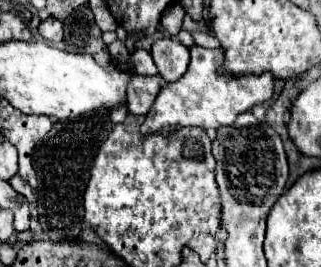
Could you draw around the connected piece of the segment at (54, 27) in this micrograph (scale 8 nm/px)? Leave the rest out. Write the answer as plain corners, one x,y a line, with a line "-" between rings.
49,18
49,20
43,20
39,24
39,34
51,42
61,42
63,40
63,24
55,18

